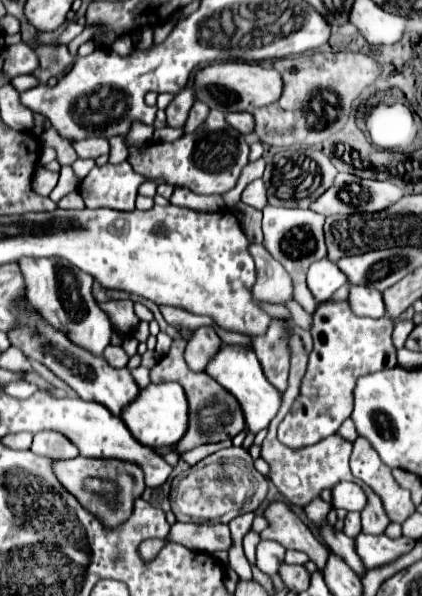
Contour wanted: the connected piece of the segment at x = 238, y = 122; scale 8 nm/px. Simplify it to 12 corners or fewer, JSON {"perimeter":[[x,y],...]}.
{"perimeter":[[230,113],[226,119],[244,135],[254,133],[252,113]]}

